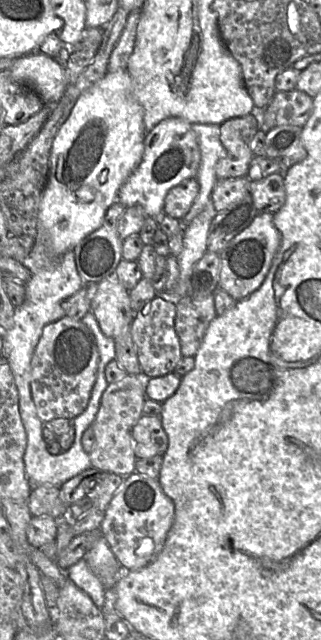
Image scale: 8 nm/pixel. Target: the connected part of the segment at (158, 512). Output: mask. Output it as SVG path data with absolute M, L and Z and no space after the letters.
M133 472L124 477L124 481L114 494L99 527L101 534L114 556L125 571L138 570L155 560L163 549L168 532L173 524L174 503L164 493L157 478Z

